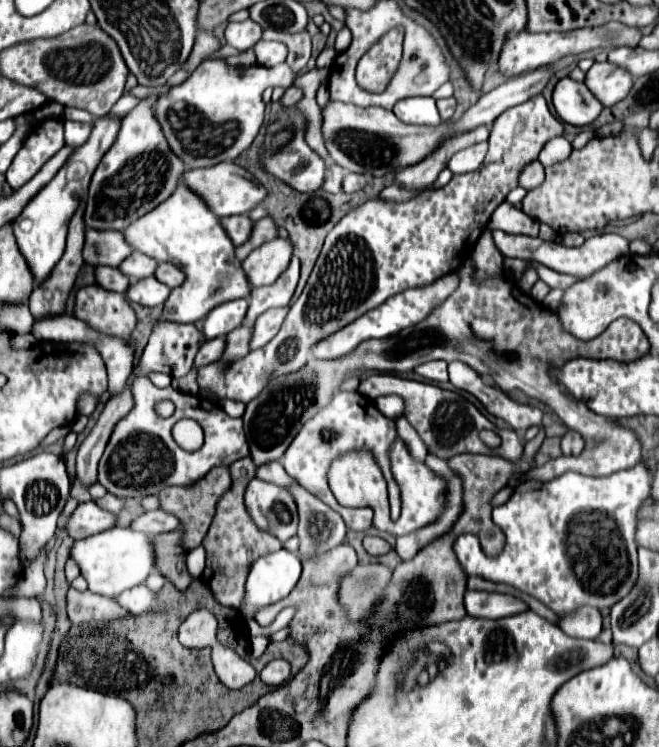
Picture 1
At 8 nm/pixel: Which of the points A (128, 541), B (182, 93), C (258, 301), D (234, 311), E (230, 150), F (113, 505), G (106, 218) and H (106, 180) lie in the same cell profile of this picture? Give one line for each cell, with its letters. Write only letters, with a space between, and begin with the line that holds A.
A
B E
C
D
F
G H

